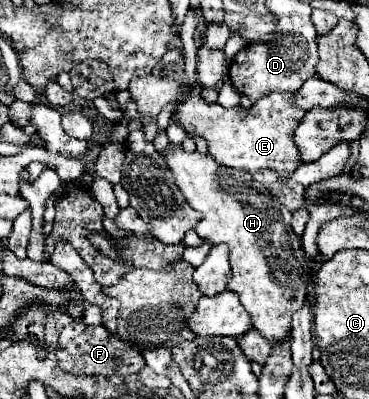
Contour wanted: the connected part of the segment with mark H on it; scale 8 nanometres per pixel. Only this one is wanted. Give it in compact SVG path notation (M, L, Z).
M169 147L165 153L161 153L177 181L177 187L185 195L187 203L203 213L203 219L197 223L195 231L199 237L209 241L211 245L227 243L231 249L231 271L233 277L227 283L227 291L233 291L239 295L241 305L251 315L251 325L271 343L281 343L291 337L291 317L295 311L299 311L307 297L307 283L311 277L311 259L305 255L301 237L293 233L291 229L291 213L257 181L251 179L247 173L237 173L235 169L227 169L223 165L217 165L213 157L201 155L199 151L187 153L181 147Z

